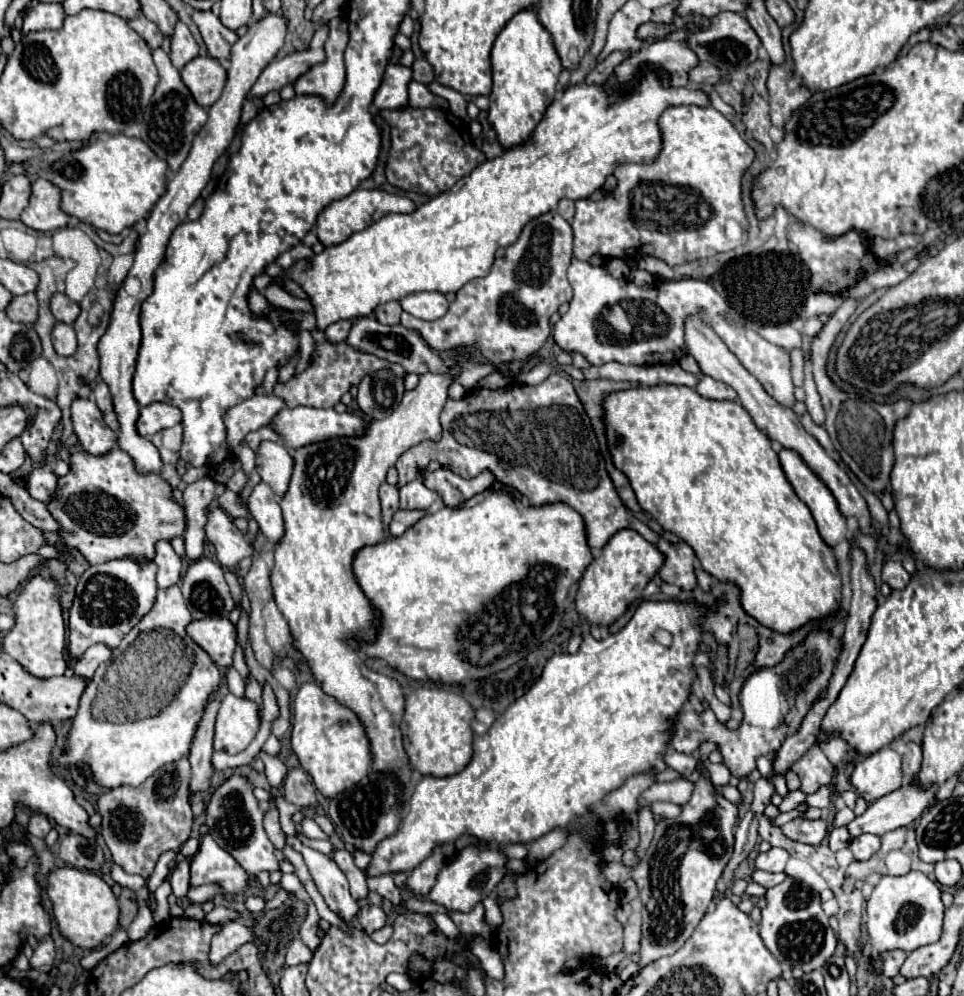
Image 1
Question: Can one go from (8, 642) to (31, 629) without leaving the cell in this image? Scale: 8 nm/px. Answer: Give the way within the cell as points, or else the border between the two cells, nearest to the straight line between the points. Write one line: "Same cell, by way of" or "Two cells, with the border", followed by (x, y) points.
Same cell, by way of (17, 629)

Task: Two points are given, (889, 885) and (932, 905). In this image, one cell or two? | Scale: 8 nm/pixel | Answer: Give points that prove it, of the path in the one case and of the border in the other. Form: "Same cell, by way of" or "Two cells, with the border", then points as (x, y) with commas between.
Same cell, by way of (894, 895), (930, 903)

